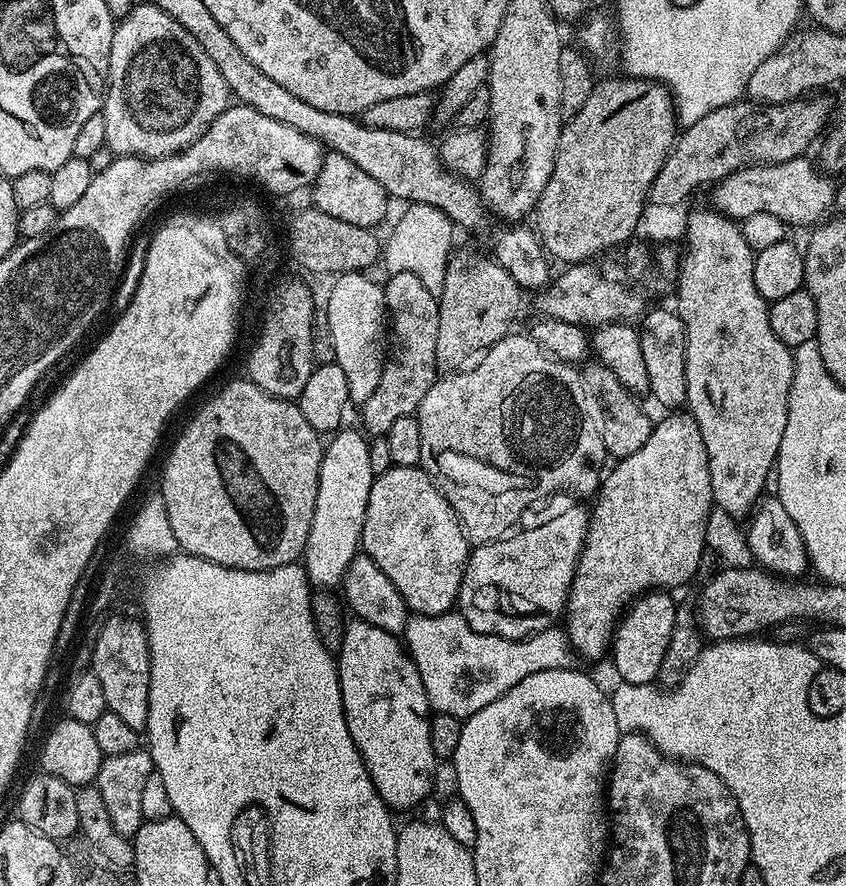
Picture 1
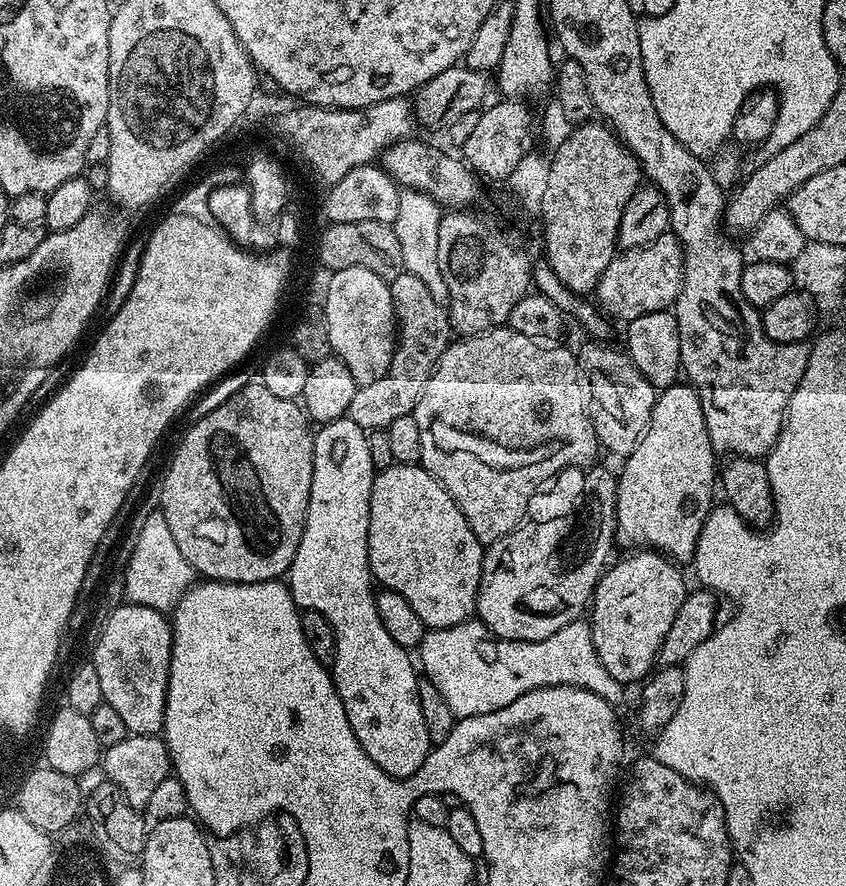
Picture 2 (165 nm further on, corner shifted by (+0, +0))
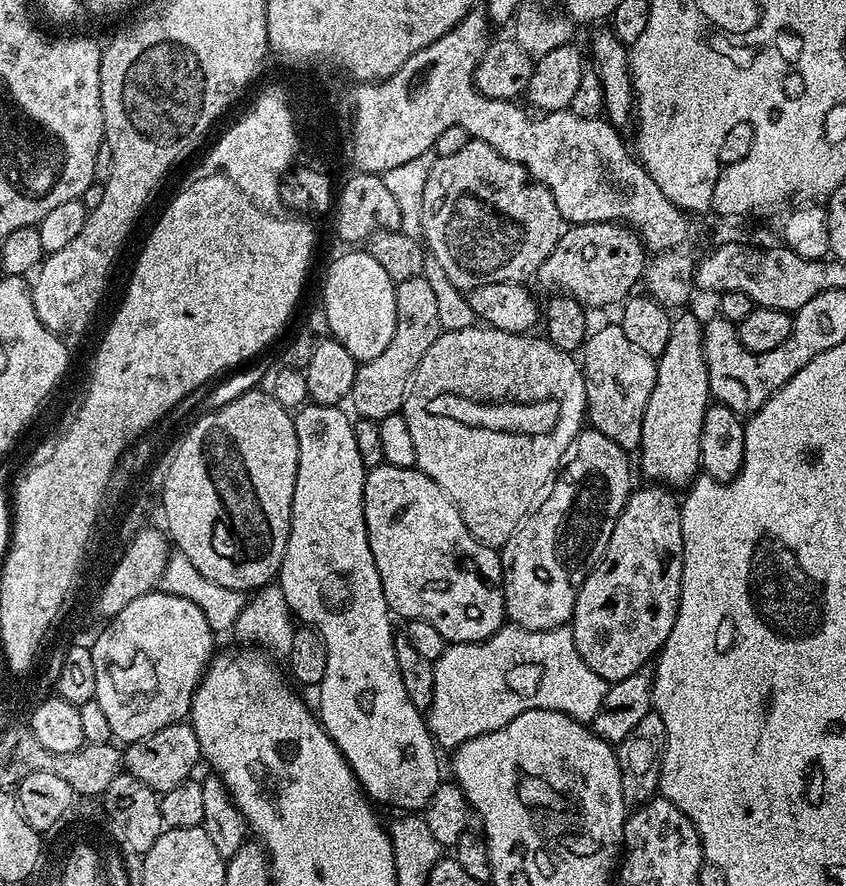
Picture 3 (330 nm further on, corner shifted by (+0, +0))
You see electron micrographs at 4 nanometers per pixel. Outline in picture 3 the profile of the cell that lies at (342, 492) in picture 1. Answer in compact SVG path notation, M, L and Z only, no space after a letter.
M308 402L295 413L296 433L300 441L298 442L298 454L300 455L300 465L298 466L298 478L294 486L294 506L292 507L292 533L286 546L286 554L282 558L282 566L278 573L278 585L283 603L289 613L297 621L305 625L314 626L324 639L326 646L326 674L322 682L318 685L320 692L320 712L318 708L318 719L328 732L328 737L338 746L338 750L347 758L349 766L356 779L360 781L360 787L377 805L389 804L392 808L405 808L406 811L424 809L430 802L434 790L442 783L440 776L440 760L436 757L438 753L437 745L432 739L432 734L428 730L427 719L406 698L406 686L402 686L402 674L398 674L398 658L394 654L394 642L396 636L392 632L392 620L390 609L386 598L382 594L382 582L378 578L378 570L374 566L374 554L370 554L368 545L368 531L366 530L366 518L364 517L364 478L366 469L362 462L362 457L358 452L358 444L355 441L355 430L353 421L343 412L343 407L329 406Z

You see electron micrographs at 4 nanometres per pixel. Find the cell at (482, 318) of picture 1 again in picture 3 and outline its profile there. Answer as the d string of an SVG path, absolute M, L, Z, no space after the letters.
M469 139L458 154L436 156L432 162L430 178L426 178L426 191L422 194L423 243L431 259L446 270L446 278L461 290L471 290L494 282L511 284L535 277L542 262L560 241L562 217L550 190L538 184L520 164L510 162L486 142Z

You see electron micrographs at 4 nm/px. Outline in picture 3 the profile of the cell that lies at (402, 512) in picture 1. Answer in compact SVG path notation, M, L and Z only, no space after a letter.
M383 463L376 468L367 469L364 478L364 517L366 518L370 554L374 554L374 566L378 570L378 578L382 582L382 594L386 598L389 609L397 617L399 617L398 615L404 616L403 619L405 621L421 620L422 622L430 622L430 626L434 626L434 630L438 630L438 634L442 634L445 642L453 644L477 644L483 640L489 640L497 630L504 627L506 623L503 585L504 569L500 566L497 549L487 544L482 544L472 537L466 522L462 522L462 514L458 514L454 502L442 490L442 486L438 486L438 482L431 480L417 467L403 468L402 466Z

